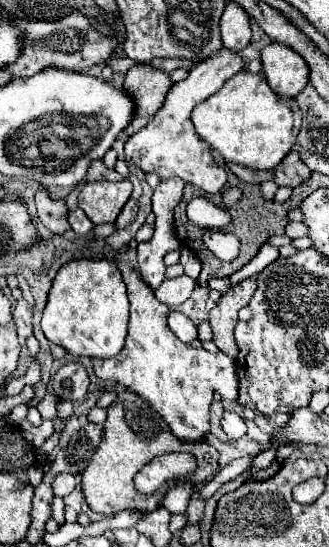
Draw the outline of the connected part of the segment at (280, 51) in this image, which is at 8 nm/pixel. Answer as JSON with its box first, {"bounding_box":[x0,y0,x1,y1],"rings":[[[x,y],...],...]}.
{"bounding_box":[262,43,308,97],"rings":[[[268,43],[262,49],[262,69],[270,87],[282,97],[296,97],[308,85],[306,61],[282,43]]]}

